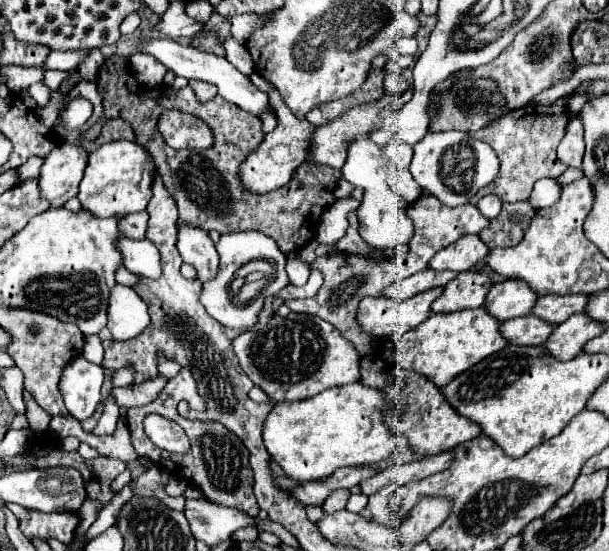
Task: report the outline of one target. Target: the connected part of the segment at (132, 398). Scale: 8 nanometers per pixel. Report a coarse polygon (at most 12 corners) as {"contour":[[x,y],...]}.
{"contour":[[165,378],[113,388],[117,406],[145,406],[159,396]]}

